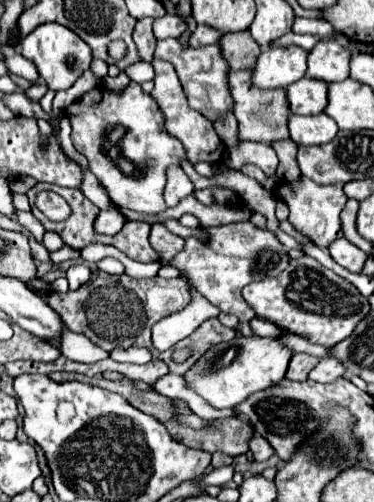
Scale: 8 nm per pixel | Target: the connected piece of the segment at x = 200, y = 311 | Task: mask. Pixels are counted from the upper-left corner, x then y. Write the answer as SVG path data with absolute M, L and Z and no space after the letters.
M183 274L180 275L180 278L188 285L192 301L182 311L168 315L152 327L152 343L158 351L168 351L180 339L192 335L206 319L218 317L218 313L220 313L216 307L206 303L200 293L196 293L196 289L190 285Z

